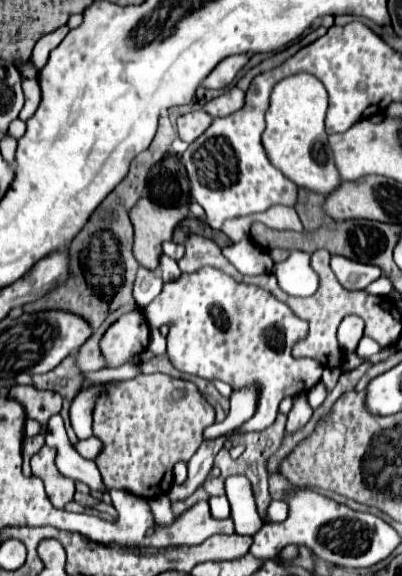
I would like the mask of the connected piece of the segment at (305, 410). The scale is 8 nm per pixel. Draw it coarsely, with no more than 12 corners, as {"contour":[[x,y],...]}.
{"contour":[[295,396],[287,432],[295,432],[311,418],[307,396]]}

